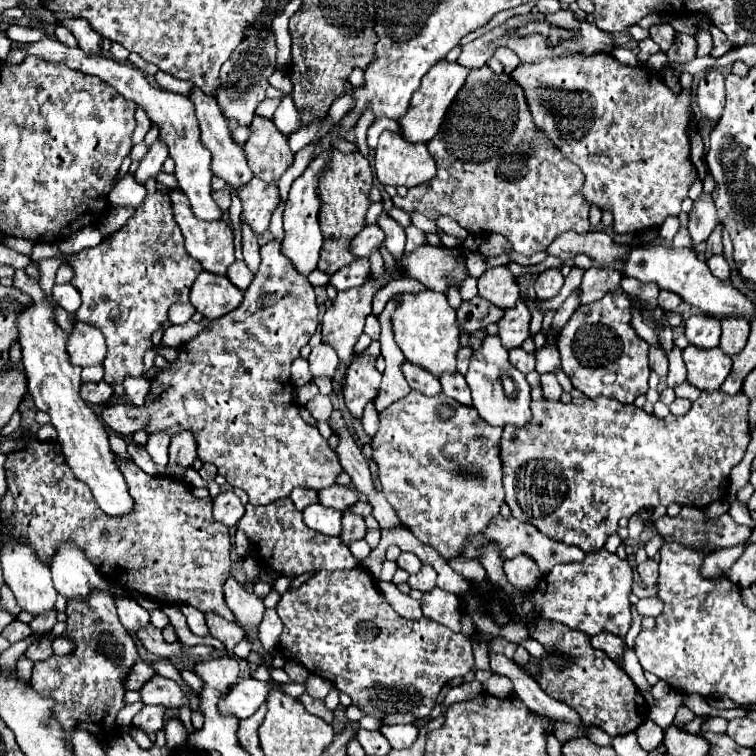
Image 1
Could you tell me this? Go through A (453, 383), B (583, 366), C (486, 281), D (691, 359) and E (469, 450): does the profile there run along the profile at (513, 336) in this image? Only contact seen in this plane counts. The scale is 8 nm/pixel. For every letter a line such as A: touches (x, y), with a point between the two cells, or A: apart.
A: apart
B: apart
C: touches (511, 306)
D: apart
E: apart

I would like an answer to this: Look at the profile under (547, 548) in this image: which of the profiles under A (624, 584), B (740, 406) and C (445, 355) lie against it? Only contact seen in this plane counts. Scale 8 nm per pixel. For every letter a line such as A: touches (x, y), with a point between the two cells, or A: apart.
A: touches (566, 562)
B: touches (547, 535)
C: apart

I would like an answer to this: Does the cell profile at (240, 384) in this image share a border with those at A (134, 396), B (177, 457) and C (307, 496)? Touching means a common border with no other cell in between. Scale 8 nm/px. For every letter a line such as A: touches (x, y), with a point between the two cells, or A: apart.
A: touches (145, 399)
B: touches (194, 438)
C: touches (302, 487)

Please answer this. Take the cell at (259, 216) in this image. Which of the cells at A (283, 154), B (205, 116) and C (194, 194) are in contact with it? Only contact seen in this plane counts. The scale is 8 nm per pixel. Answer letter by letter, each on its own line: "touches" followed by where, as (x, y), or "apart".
A: touches (264, 181)
B: touches (244, 183)
C: apart

